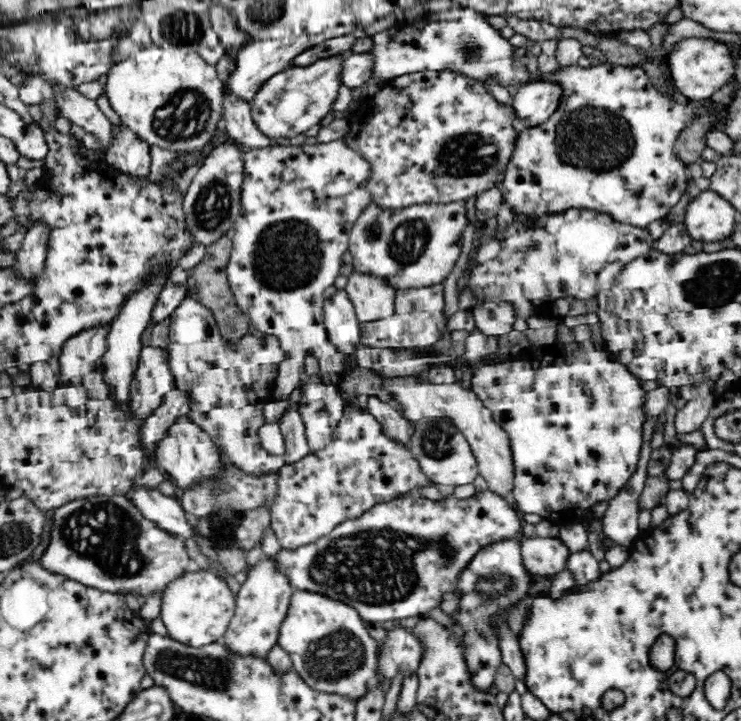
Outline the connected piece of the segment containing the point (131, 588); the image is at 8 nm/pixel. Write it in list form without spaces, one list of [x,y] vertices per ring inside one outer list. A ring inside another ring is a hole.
[[[115,495],[115,496],[90,496],[86,499],[74,500],[73,502],[63,504],[61,508],[54,510],[54,522],[52,522],[52,530],[50,530],[50,542],[44,550],[44,554],[40,556],[38,560],[39,565],[54,574],[62,574],[67,576],[70,580],[85,584],[87,587],[101,590],[102,592],[118,593],[120,595],[132,594],[140,596],[152,596],[152,594],[164,592],[166,585],[172,583],[179,576],[182,576],[186,571],[194,568],[193,563],[188,556],[188,550],[186,550],[186,544],[182,538],[173,535],[168,531],[158,528],[156,523],[146,519],[142,516],[142,513],[138,511],[138,507],[132,504],[127,496]]]

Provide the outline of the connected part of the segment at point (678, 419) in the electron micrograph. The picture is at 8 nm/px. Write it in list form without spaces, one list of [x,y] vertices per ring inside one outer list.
[[[698,396],[696,400],[685,402],[675,416],[676,431],[684,434],[694,430],[700,431],[715,403],[716,400],[712,400],[712,396]]]

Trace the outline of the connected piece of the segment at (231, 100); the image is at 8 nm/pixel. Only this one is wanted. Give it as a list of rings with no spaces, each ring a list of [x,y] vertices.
[[[226,89],[223,106],[225,132],[232,138],[232,142],[241,146],[241,149],[246,151],[267,148],[273,144],[274,141],[262,134],[254,123],[250,102],[238,98]]]

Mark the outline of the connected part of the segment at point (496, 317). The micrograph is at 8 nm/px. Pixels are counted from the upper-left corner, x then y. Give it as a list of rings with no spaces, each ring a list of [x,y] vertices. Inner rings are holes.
[[[482,302],[468,309],[475,320],[475,328],[488,336],[503,336],[512,330],[512,324],[518,319],[513,304],[509,302]]]

